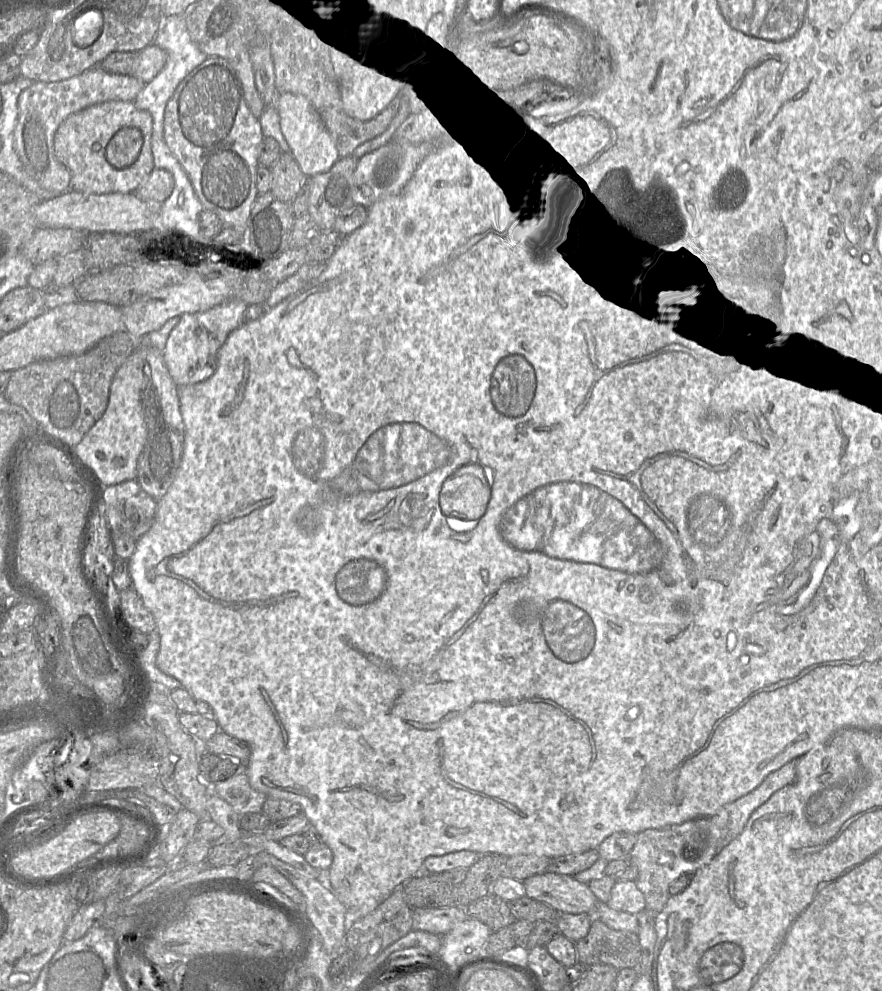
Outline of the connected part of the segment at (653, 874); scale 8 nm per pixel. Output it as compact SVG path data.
M798 759L792 760L770 773L758 787L723 806L714 815L640 832L630 855L632 864L637 867L636 884L644 894L645 909L655 914L660 913L670 897L669 886L676 879L685 874L692 875L707 865L743 831L750 816L758 807L764 804L775 792L795 781L797 761Z

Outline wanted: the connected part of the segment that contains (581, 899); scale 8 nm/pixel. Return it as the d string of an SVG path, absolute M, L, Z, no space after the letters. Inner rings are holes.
M545 871L522 882L525 896L550 905L558 913L593 913L600 904L589 886L572 875Z

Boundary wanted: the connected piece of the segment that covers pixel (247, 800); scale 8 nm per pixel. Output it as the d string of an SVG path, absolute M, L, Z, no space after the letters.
M235 773L224 781L206 783L207 798L216 794L228 804L238 815L261 812L266 796L254 790L245 773Z

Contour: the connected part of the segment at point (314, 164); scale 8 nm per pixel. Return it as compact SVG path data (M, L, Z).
M278 93L276 109L280 117L281 131L304 175L312 177L330 170L340 155L322 118L309 100L300 94Z

